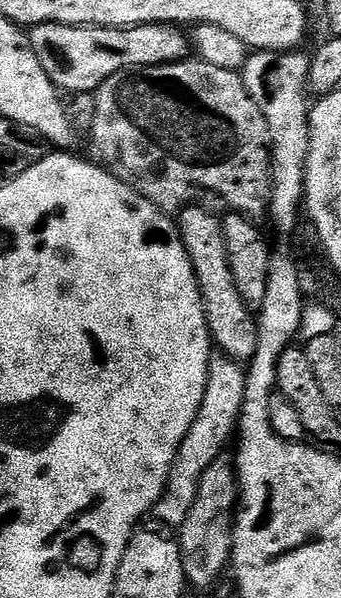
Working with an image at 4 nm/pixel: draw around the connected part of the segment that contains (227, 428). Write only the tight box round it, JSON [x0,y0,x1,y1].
[153,357,246,528]

